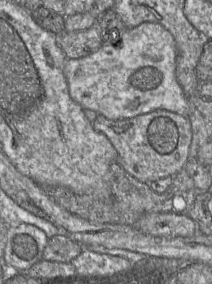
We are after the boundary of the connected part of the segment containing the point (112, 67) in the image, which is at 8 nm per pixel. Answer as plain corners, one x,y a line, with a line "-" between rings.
158,23
126,29
118,44
103,44
92,54
66,59
64,74
72,100
109,120
136,117
155,110
188,116
188,96
176,79
177,47
171,33

